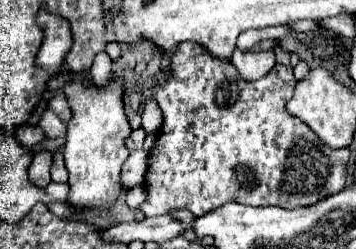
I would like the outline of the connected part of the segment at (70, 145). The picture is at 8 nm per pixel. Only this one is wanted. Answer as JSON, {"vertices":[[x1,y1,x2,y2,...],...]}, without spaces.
{"vertices":[[113,75,105,87,73,79,65,83,65,97,73,113,67,123,67,143,63,149,71,187,67,203,77,207,107,207,121,193,119,173,129,157,125,139,131,135,131,127,123,109,123,77]]}

